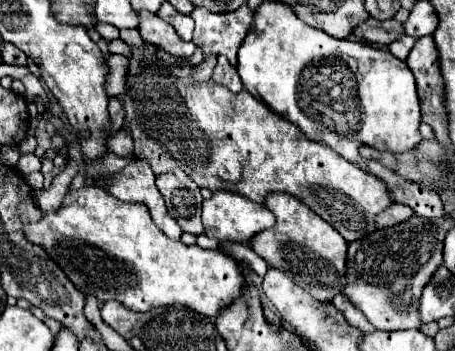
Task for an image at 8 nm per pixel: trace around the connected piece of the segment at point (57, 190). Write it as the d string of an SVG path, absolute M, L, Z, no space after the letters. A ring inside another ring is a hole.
M70 160L66 164L66 168L54 176L50 188L42 188L42 190L34 190L34 202L38 202L38 208L44 212L52 212L58 210L62 206L62 200L66 196L66 190L72 182L72 178L78 172L78 164L74 160Z

